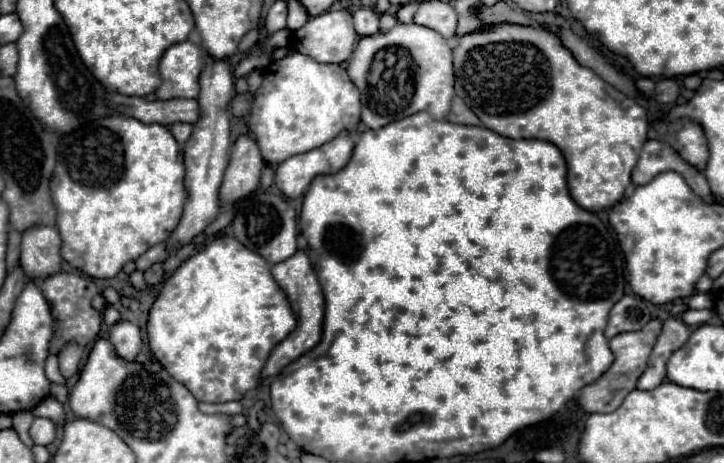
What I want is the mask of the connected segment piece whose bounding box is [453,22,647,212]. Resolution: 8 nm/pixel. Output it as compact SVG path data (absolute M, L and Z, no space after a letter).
M501 22L495 26L489 26L487 30L475 30L471 34L463 34L457 38L457 44L453 48L453 62L455 62L455 94L477 114L477 118L481 120L481 124L501 136L507 138L539 138L539 140L547 140L551 144L555 144L565 160L567 160L567 184L569 184L569 192L571 198L585 210L589 212L599 212L603 208L613 206L615 202L619 202L625 194L625 190L631 186L631 170L639 158L639 150L643 146L643 142L647 142L647 114L645 110L627 94L623 94L621 90L617 90L615 86L607 84L605 80L601 80L593 70L581 66L575 56L571 54L571 50L567 50L563 46L563 42L559 40L559 36L555 36L551 30L543 28L543 26L521 26L521 24L509 24L509 22Z

